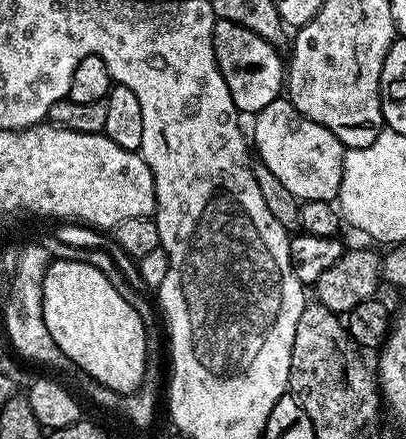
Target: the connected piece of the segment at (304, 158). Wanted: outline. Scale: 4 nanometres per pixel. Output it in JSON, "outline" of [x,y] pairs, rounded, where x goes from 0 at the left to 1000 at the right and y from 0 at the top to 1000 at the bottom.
{"outline":[[[707,221],[675,226],[655,246],[628,262],[631,289],[616,296],[616,314],[626,326],[626,351],[655,383],[695,410],[707,435],[736,453],[741,462],[759,458],[798,458],[815,462],[830,449],[842,419],[845,360],[852,337],[793,282],[744,264],[734,246],[712,232]]]}

